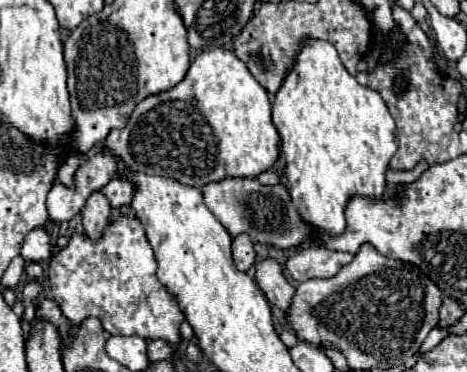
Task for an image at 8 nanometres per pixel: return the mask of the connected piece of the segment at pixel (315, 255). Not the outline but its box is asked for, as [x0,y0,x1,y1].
[285,246,353,280]

